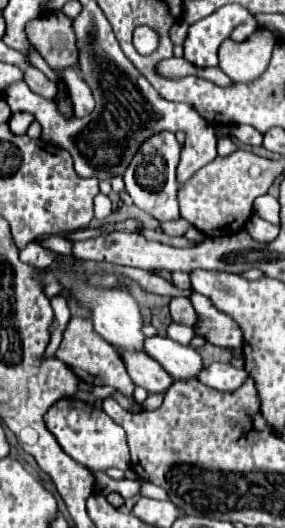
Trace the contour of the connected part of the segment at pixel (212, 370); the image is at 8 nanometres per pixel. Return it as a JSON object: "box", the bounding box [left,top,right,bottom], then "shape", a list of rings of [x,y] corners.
{"box":[198,362,248,392],"shape":[[[222,362],[210,364],[198,376],[198,380],[202,384],[212,386],[212,388],[226,388],[226,392],[240,388],[246,378],[248,378],[248,374],[244,370],[236,370],[230,364],[222,364]]]}

